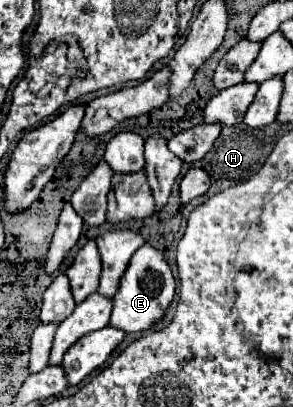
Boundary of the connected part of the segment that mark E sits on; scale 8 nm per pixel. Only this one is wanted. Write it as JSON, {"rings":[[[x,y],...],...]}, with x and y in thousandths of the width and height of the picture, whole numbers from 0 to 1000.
{"rings":[[[488,600],[468,614],[468,624],[454,624],[427,683],[413,683],[413,713],[399,717],[399,732],[386,732],[386,767],[372,801],[406,806],[427,821],[509,811],[522,796],[563,781],[590,732],[597,732],[597,683],[577,649],[563,644],[563,629],[522,604]]]}

